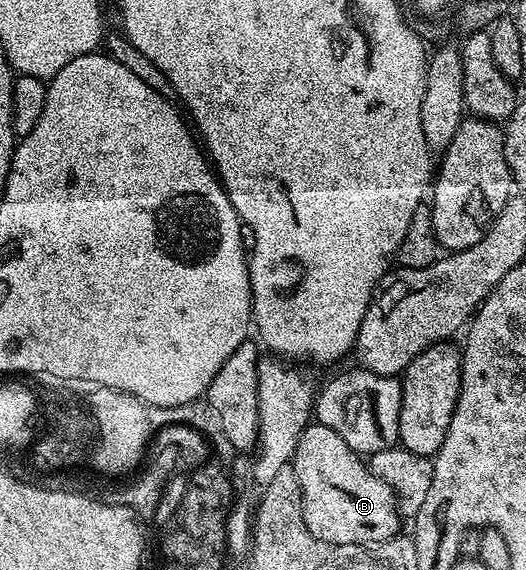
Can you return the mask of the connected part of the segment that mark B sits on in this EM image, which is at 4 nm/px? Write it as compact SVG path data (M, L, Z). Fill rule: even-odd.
M317 421L307 423L292 462L303 495L303 519L319 544L378 544L399 534L400 514L394 491L373 474L363 456L350 448L340 433Z

